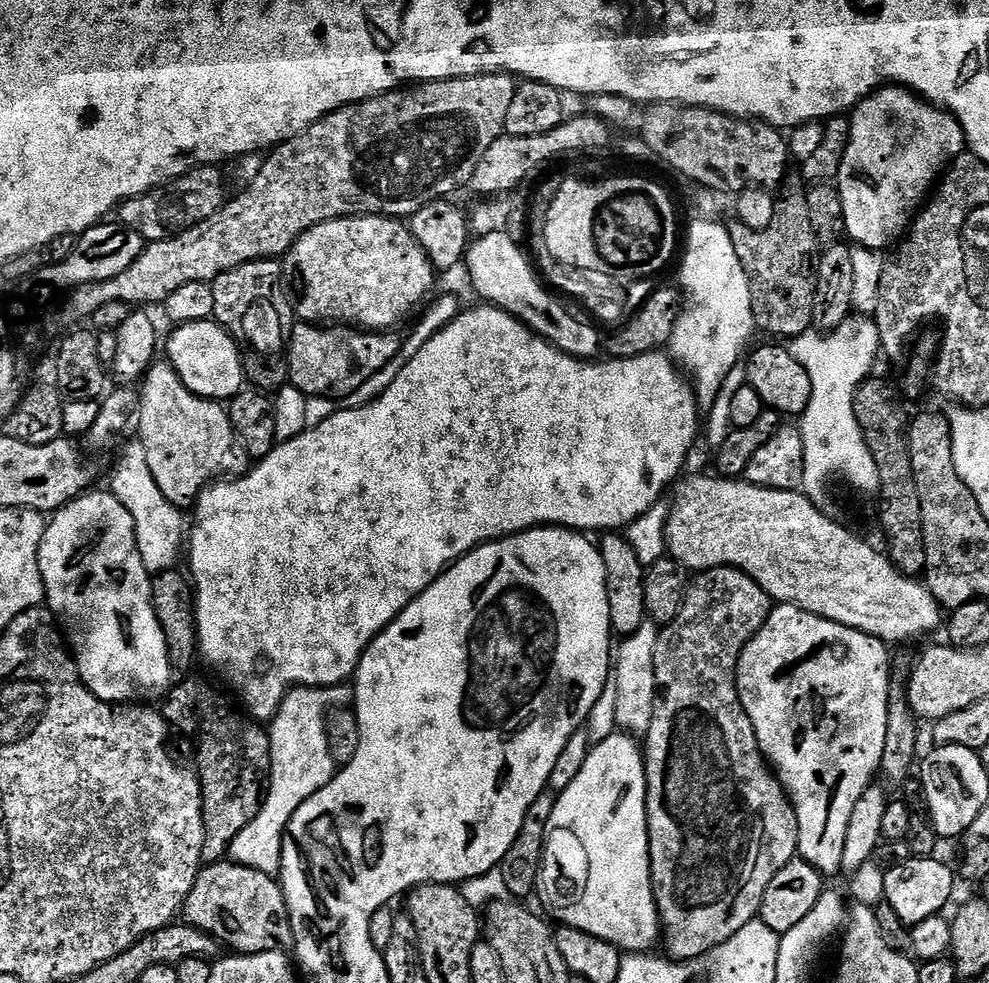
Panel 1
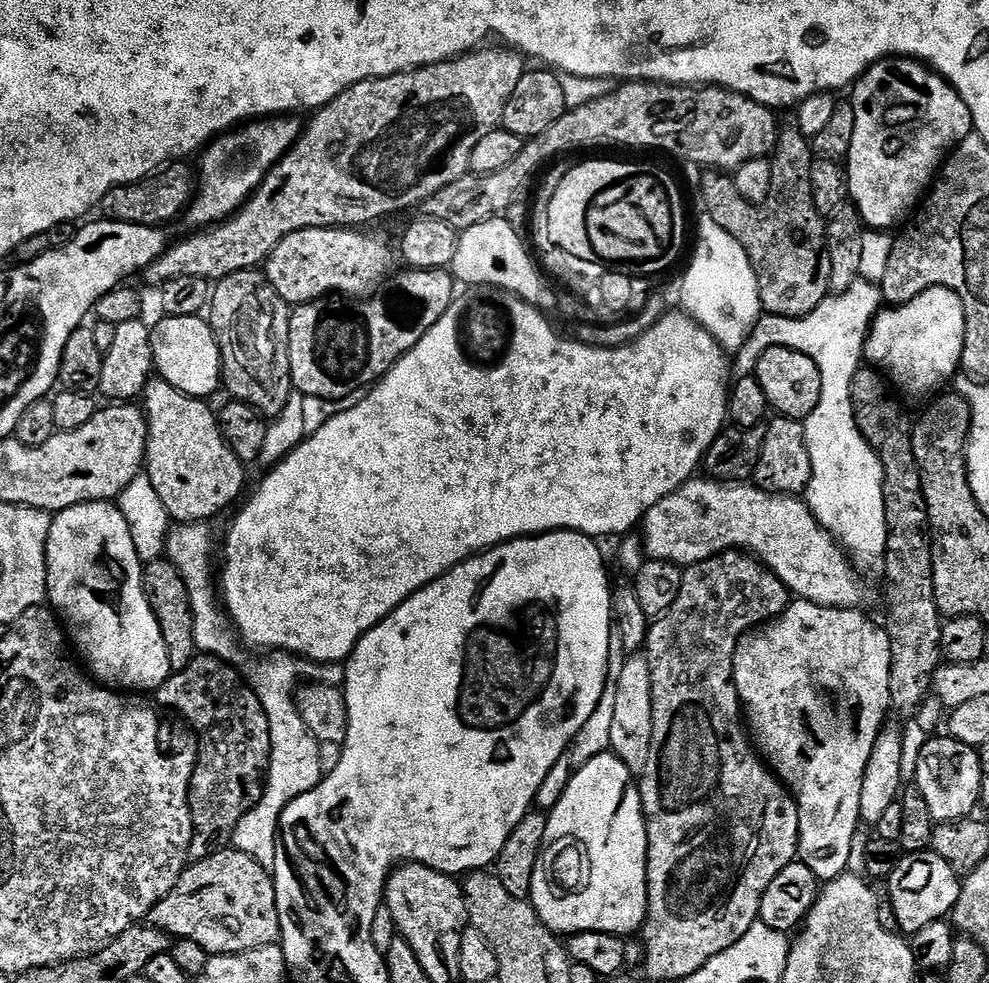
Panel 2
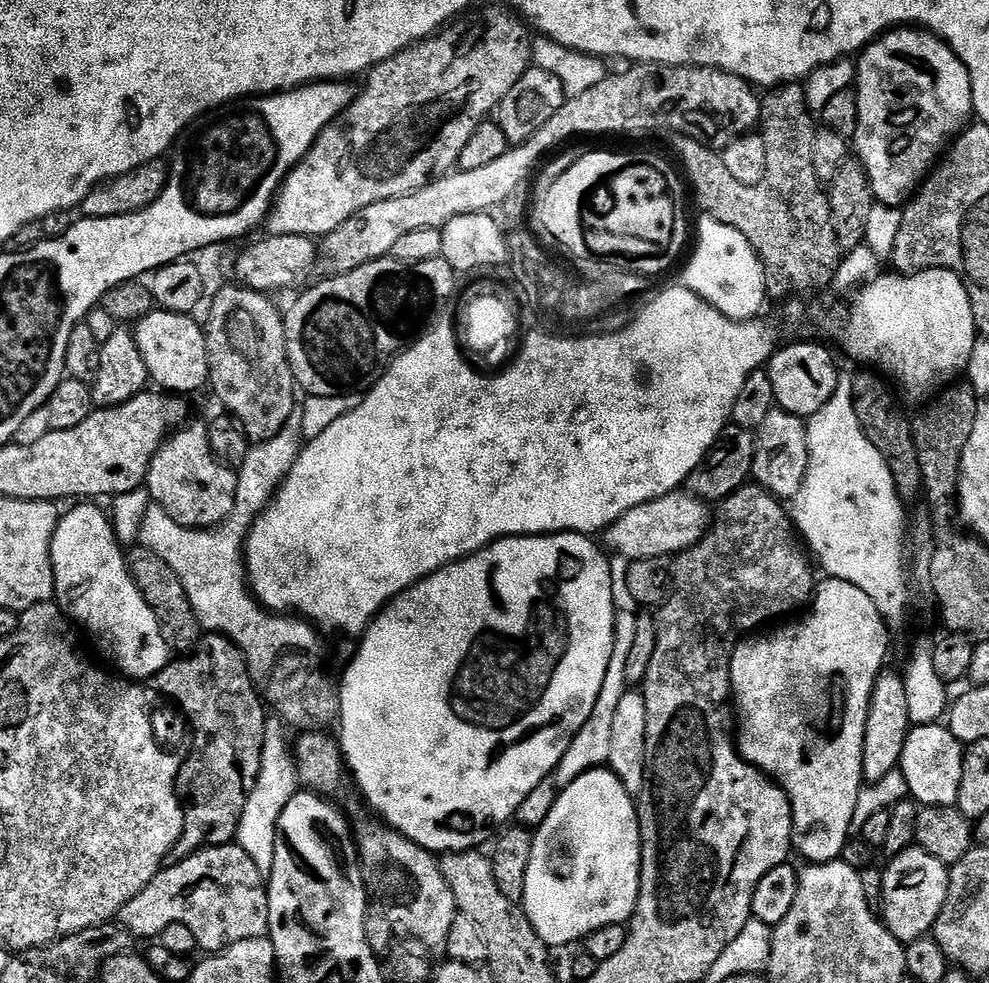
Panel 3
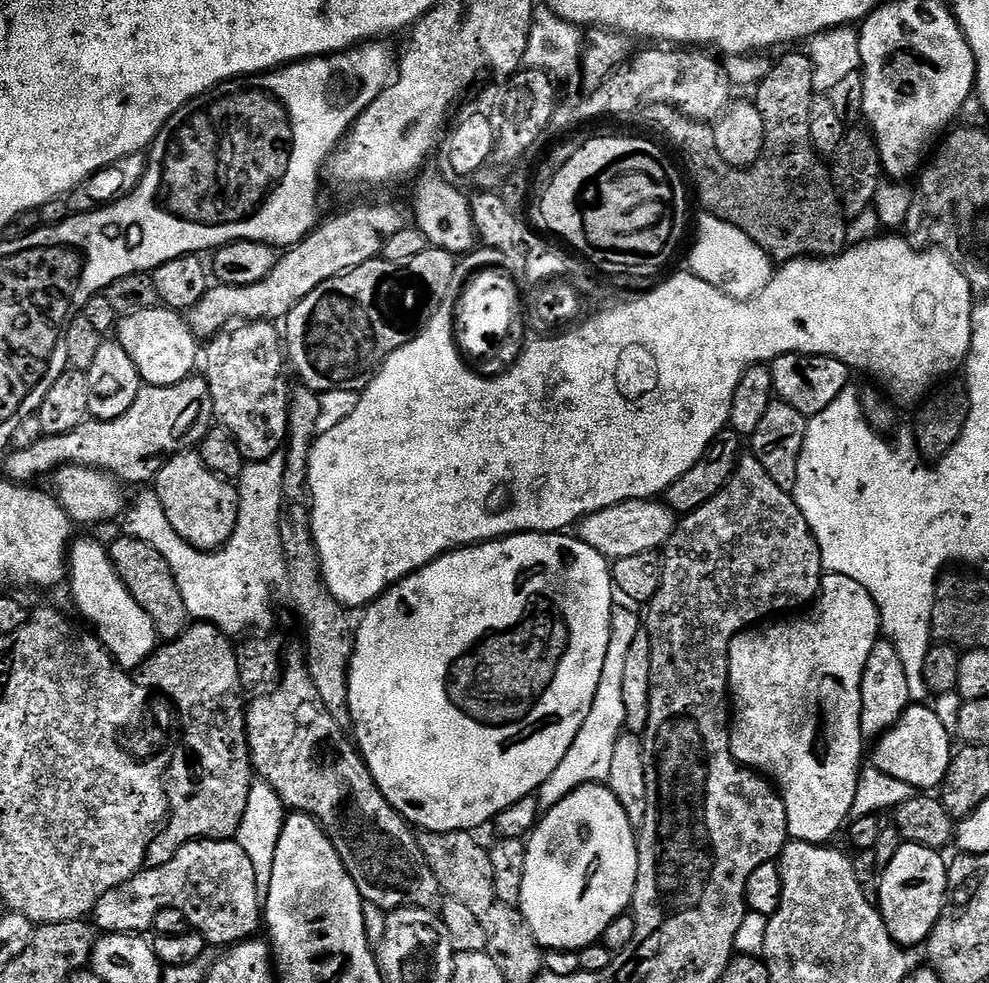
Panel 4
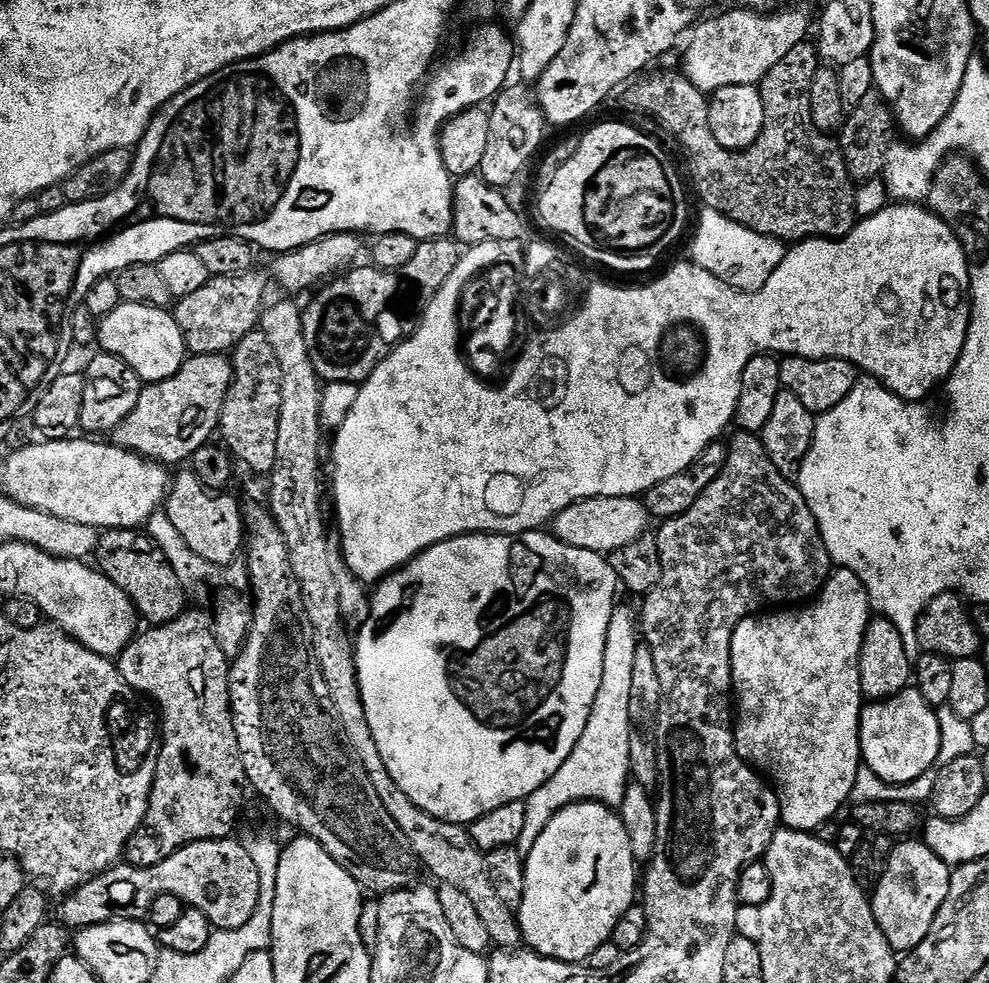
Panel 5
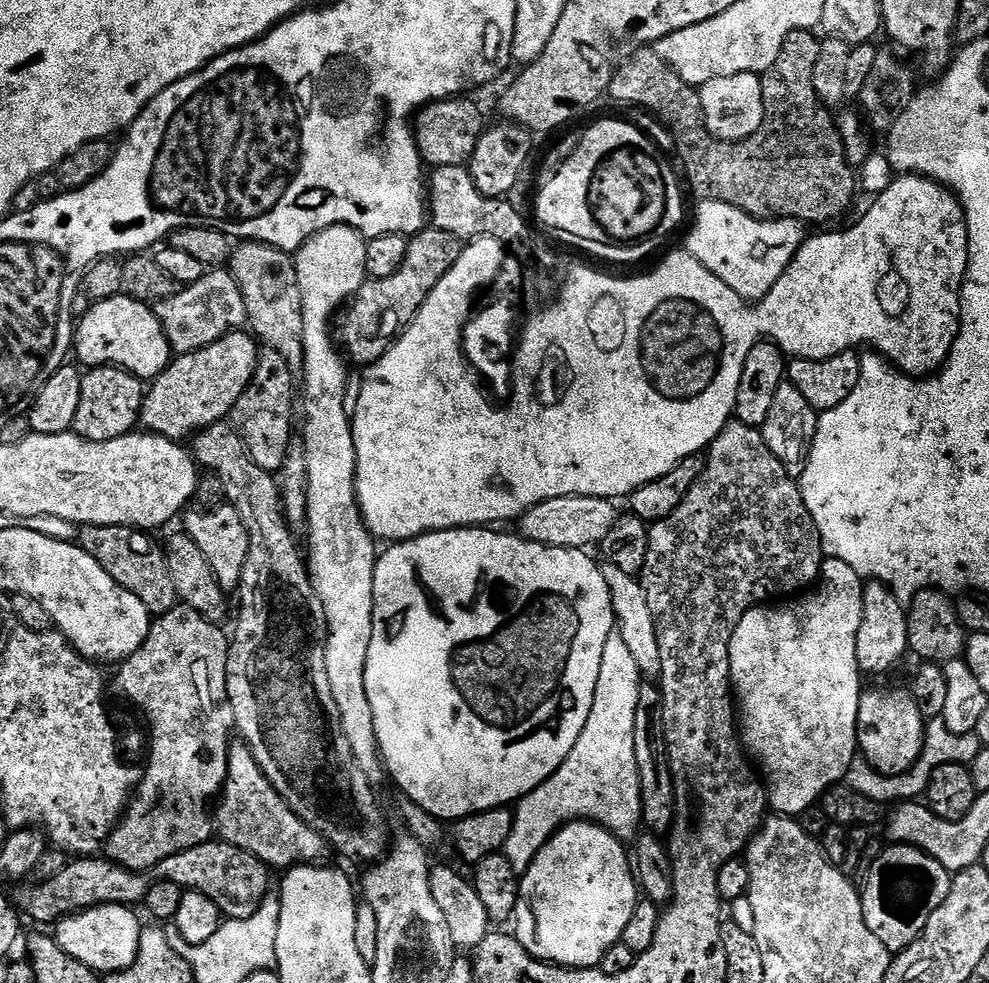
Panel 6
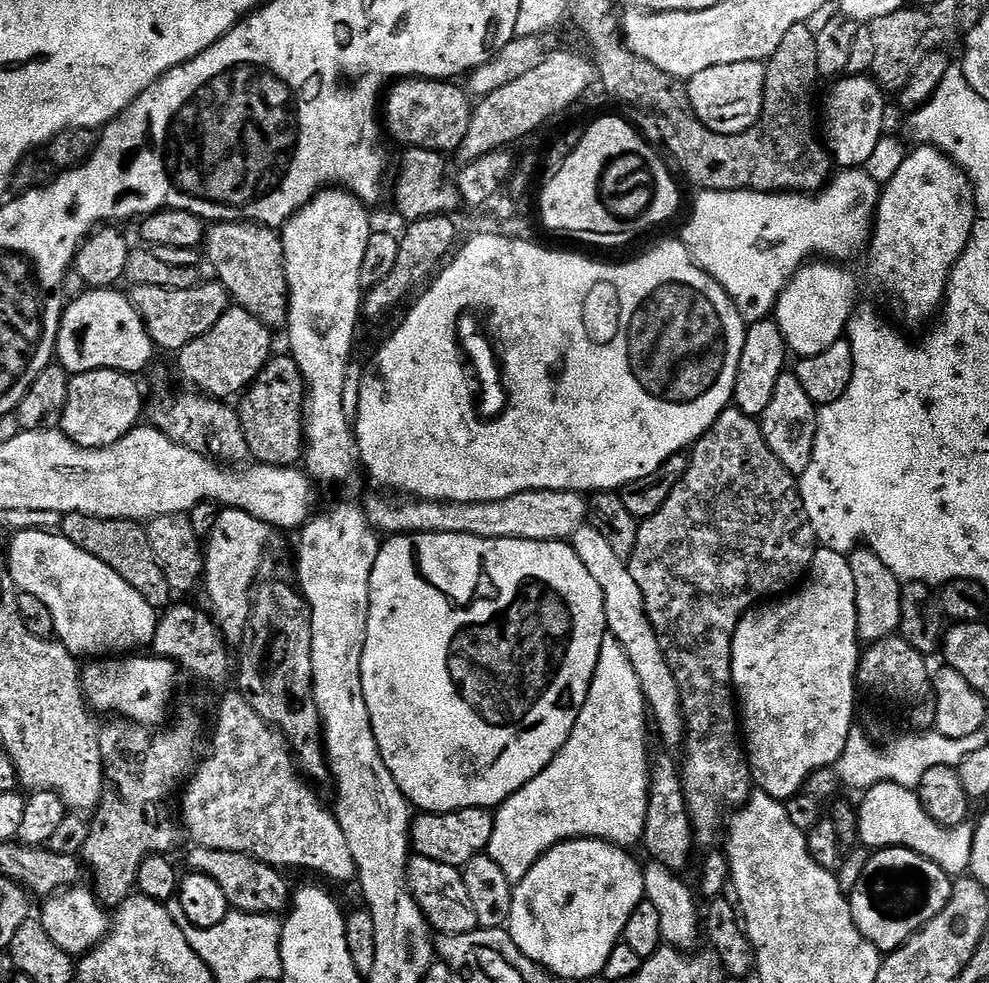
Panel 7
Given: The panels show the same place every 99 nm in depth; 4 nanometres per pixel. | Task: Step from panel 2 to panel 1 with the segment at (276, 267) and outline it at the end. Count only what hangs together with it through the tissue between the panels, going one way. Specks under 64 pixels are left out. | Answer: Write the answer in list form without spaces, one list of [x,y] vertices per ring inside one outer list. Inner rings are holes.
[[[344,216],[306,230],[286,253],[286,276],[294,293],[295,315],[301,321],[343,322],[360,330],[395,329],[395,324],[402,323],[412,308],[419,309],[433,295],[432,287],[438,279],[411,227],[403,219],[391,216]]]

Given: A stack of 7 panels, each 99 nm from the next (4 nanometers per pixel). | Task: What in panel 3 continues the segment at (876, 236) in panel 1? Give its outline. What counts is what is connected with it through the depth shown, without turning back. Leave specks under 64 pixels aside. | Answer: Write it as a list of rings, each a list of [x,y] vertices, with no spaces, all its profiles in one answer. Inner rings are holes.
[[[901,26],[885,32],[859,53],[854,91],[858,98],[855,159],[868,176],[873,201],[899,209],[912,199],[952,141],[973,119],[970,74],[941,36],[923,28]]]

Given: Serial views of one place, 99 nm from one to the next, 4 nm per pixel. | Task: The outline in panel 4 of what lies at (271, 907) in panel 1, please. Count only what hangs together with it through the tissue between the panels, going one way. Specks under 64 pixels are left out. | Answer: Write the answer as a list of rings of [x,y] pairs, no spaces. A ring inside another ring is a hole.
[[[235,839],[195,840],[182,846],[182,850],[178,850],[178,854],[174,854],[174,858],[166,862],[166,866],[145,867],[122,886],[102,894],[94,909],[94,924],[104,934],[144,934],[153,927],[155,915],[167,908],[180,910],[188,919],[189,929],[199,932],[209,945],[235,946],[255,937],[259,933],[256,931],[259,928],[261,931],[262,928],[262,898],[258,894],[258,882],[254,878],[254,862],[246,858],[246,850],[242,850]]]

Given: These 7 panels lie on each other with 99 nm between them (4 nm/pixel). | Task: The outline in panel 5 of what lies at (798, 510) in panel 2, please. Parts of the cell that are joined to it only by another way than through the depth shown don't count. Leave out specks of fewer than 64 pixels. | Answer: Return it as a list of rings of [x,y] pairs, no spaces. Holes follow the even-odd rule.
[[[603,496],[578,500],[574,506],[566,506],[550,525],[551,535],[566,542],[566,546],[578,546],[578,550],[590,550],[611,554],[630,546],[649,531],[650,517],[643,499],[634,496]]]

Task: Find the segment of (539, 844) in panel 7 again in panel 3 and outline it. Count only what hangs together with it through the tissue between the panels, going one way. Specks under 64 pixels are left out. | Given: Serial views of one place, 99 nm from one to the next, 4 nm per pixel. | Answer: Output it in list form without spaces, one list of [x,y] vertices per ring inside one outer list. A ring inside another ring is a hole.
[[[617,611],[616,625],[614,626],[614,654],[610,658],[610,666],[606,670],[606,682],[602,682],[598,702],[594,702],[594,710],[590,714],[590,718],[586,718],[586,726],[582,726],[582,730],[578,730],[578,734],[570,742],[566,754],[562,754],[562,762],[558,762],[554,773],[557,789],[568,789],[572,784],[577,783],[581,776],[587,776],[592,769],[608,763],[614,713],[622,694],[629,687],[626,682],[626,657],[630,655],[630,646],[634,643],[637,619],[637,613]]]

